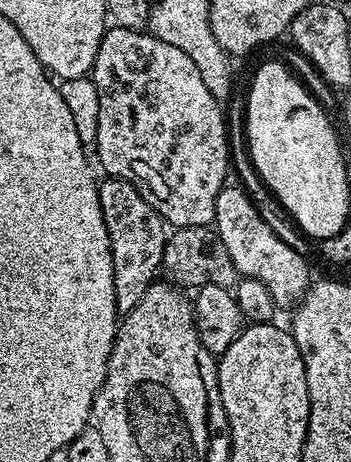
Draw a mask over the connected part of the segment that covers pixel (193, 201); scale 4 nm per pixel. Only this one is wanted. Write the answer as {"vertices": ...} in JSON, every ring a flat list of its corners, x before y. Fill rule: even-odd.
{"vertices":[[111,26,104,31,101,38,101,46,97,50,95,67,89,73,90,79,97,86,97,98,99,99,99,117,97,118,97,138,93,145,93,151,99,155,99,164,104,168,108,177,129,182,157,210,157,214,172,229,188,228,189,226,211,226,215,222,215,211,217,210,217,194,228,183,229,176,229,149,227,146,227,117,224,105,215,98,205,86,200,77,200,71,188,54,175,46,163,42,161,38,152,36,150,31,135,31,133,29]]}

